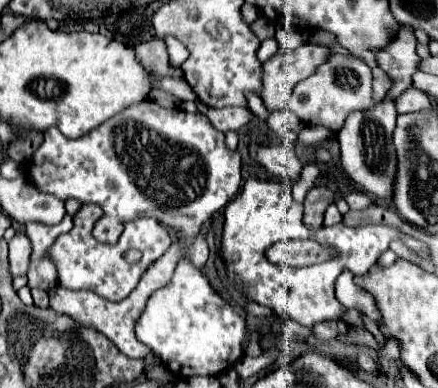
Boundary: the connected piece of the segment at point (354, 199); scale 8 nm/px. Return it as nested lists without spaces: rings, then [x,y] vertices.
[[[353,191],[353,193],[347,193],[347,195],[343,197],[343,199],[347,201],[349,209],[365,209],[365,207],[373,205],[373,201],[369,199],[369,195],[365,195],[365,193],[359,193],[359,191]]]

